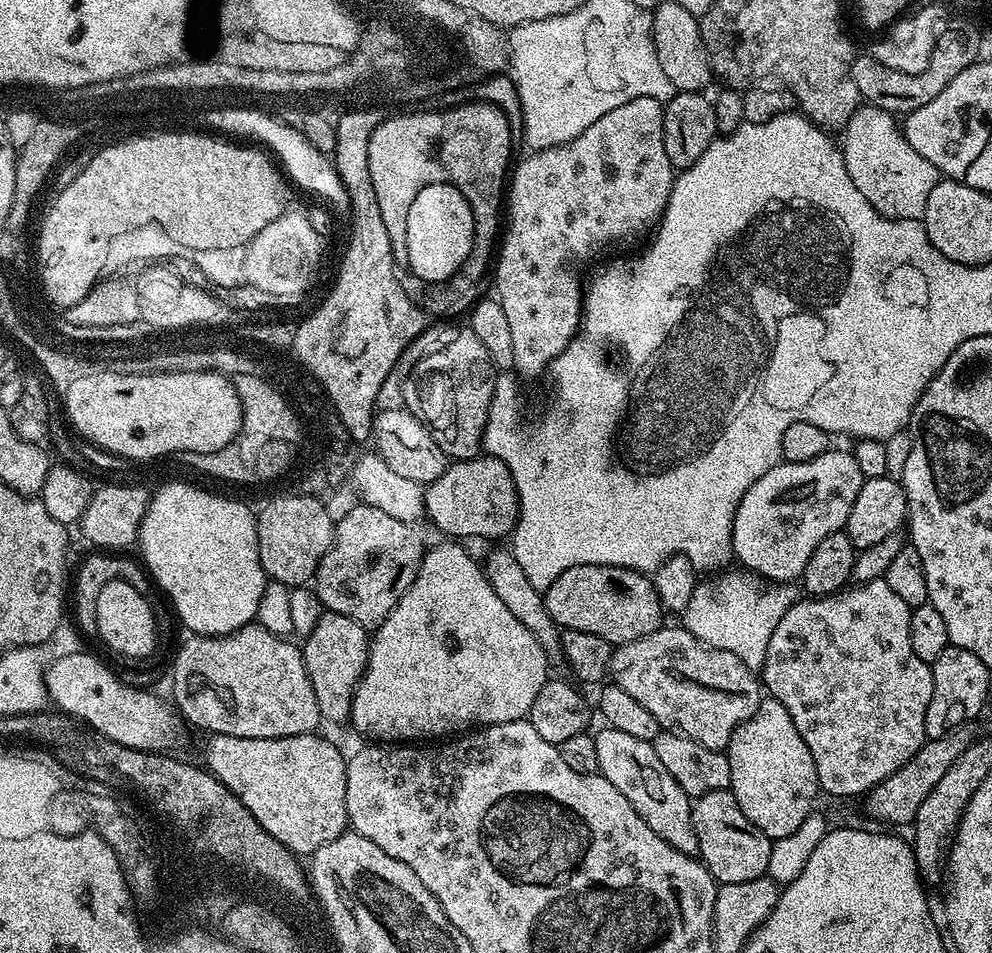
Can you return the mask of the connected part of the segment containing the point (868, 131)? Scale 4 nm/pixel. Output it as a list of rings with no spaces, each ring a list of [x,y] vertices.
[[[861,106],[842,129],[843,136],[844,165],[854,186],[858,186],[862,193],[862,198],[866,198],[866,202],[870,202],[870,206],[874,206],[878,214],[889,216],[892,220],[920,220],[926,210],[926,201],[930,199],[930,190],[934,190],[942,174],[933,164],[926,162],[926,158],[922,158],[922,154],[918,154],[914,146],[910,146],[897,117],[893,113],[882,111],[881,108]]]

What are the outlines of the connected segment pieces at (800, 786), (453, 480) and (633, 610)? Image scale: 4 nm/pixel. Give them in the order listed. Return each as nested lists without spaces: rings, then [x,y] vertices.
[[[771,698],[761,699],[758,710],[746,722],[734,730],[726,755],[730,762],[731,791],[742,806],[742,814],[774,840],[794,834],[808,816],[813,815],[812,803],[818,797],[816,763],[810,754],[810,746],[798,734],[794,718],[790,718],[786,706]]]
[[[480,454],[447,465],[443,474],[425,487],[424,509],[427,519],[430,518],[438,529],[450,535],[447,537],[467,540],[507,537],[516,527],[520,504],[506,464],[501,459]]]
[[[570,566],[570,570],[562,570],[550,586],[543,589],[544,605],[550,618],[561,629],[582,630],[586,634],[598,634],[598,638],[606,638],[613,646],[629,644],[643,636],[649,636],[661,627],[666,609],[660,604],[656,593],[656,585],[643,572],[635,572],[629,568],[615,568],[614,566]]]

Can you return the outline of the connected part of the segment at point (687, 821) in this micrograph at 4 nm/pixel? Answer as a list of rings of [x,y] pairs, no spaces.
[[[607,726],[601,727],[601,732],[595,733],[596,745],[598,746],[599,775],[604,776],[630,802],[630,806],[636,808],[636,813],[674,850],[684,852],[688,856],[696,856],[700,851],[698,846],[698,834],[692,830],[692,800],[685,797],[683,791],[666,774],[666,770],[660,767],[658,754],[652,752],[651,743],[642,738],[630,738],[622,734],[622,730],[614,730]]]

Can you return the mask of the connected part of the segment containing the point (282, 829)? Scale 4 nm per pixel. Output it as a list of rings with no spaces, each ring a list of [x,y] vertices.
[[[307,732],[286,738],[238,738],[237,736],[207,737],[204,744],[204,760],[207,771],[217,776],[236,797],[244,803],[246,810],[282,846],[296,853],[297,857],[308,858],[326,842],[334,842],[349,827],[346,810],[346,763],[345,753],[340,753],[320,734]]]

